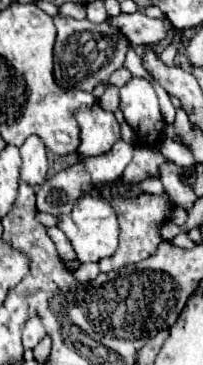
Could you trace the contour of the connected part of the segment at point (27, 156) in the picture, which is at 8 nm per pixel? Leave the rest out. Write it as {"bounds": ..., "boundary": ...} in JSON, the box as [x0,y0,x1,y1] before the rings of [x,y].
{"bounds":[21,135,47,185],"boundary":[[[31,135],[21,147],[21,181],[41,185],[47,175],[47,147],[37,135]]]}

